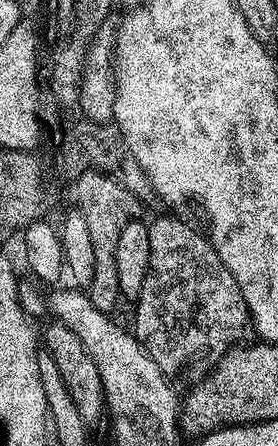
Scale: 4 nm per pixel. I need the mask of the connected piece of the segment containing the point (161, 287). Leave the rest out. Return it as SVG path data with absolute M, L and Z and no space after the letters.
M169 220L159 224L150 222L148 228L150 259L142 291L135 299L137 304L135 334L141 346L155 361L155 365L159 365L164 375L174 380L182 379L183 382L189 383L188 385L193 385L209 375L217 363L244 340L241 338L245 335L245 327L247 331L251 323L249 311L245 308L243 293L235 277L231 277L227 269L221 268L214 258L213 251L210 251L197 235L193 235L192 231L179 223L172 223Z

